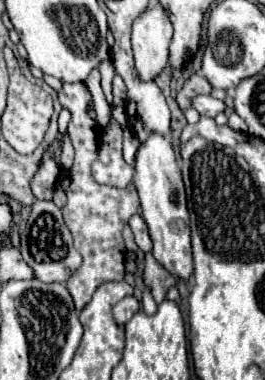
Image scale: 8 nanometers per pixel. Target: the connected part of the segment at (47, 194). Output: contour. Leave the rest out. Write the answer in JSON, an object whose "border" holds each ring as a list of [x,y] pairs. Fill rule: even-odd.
{"border":[[[47,155],[47,157],[41,161],[41,167],[39,167],[37,175],[33,177],[33,183],[31,183],[33,195],[35,195],[37,199],[51,201],[53,189],[55,189],[55,183],[57,183],[57,177],[59,177],[59,167],[57,167],[57,163],[53,161],[53,157]]]}

